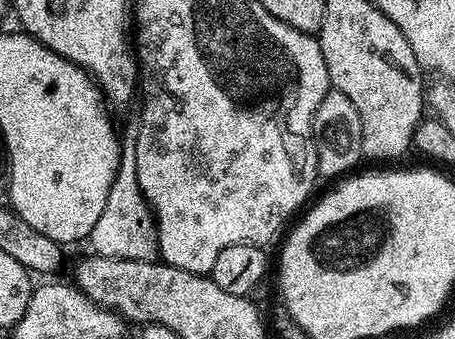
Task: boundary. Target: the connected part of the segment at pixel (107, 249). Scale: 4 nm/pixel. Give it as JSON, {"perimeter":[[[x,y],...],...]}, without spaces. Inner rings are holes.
{"perimeter":[[[129,128],[123,131],[120,138],[120,163],[114,176],[114,184],[110,184],[110,196],[106,196],[106,208],[102,208],[102,216],[98,216],[98,224],[94,224],[90,235],[91,249],[103,258],[125,258],[126,260],[149,260],[157,253],[156,249],[156,219],[152,207],[144,198],[144,190],[138,184],[136,171],[136,131]]]}

